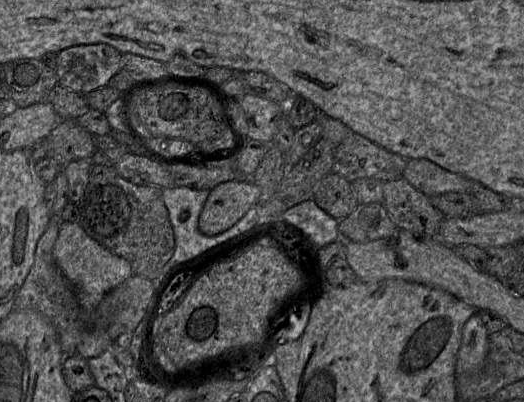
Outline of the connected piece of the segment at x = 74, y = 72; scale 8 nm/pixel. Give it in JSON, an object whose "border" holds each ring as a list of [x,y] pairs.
{"border":[[[105,44],[78,45],[59,52],[55,69],[59,85],[72,91],[87,94],[107,86],[110,79],[121,70],[122,53]]]}

